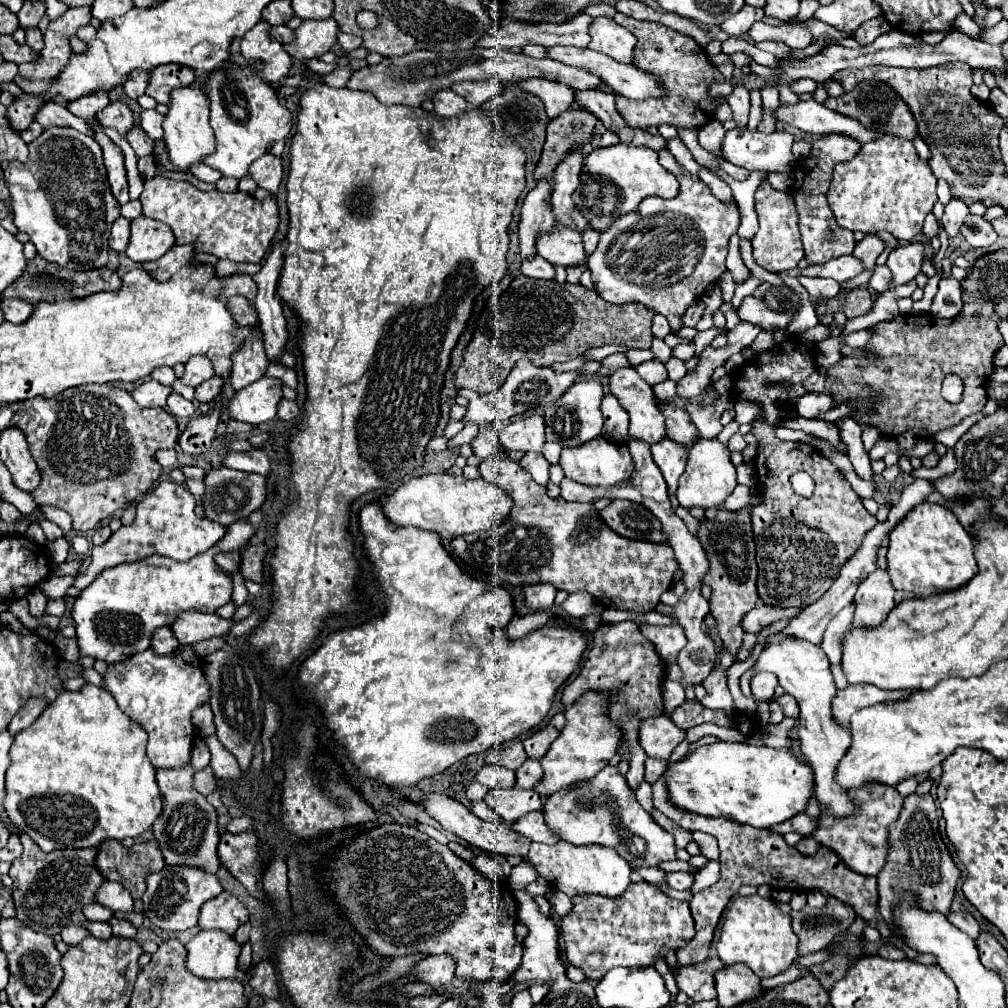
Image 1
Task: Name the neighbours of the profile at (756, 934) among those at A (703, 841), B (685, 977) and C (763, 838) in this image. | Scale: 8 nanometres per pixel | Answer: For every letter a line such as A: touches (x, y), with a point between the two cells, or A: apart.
A: apart
B: touches (721, 960)
C: touches (724, 910)

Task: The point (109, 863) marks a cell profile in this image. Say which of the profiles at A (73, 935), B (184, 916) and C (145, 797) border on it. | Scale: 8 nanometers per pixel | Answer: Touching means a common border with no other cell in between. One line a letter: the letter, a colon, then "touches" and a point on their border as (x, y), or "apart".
A: apart
B: touches (146, 887)
C: touches (108, 839)

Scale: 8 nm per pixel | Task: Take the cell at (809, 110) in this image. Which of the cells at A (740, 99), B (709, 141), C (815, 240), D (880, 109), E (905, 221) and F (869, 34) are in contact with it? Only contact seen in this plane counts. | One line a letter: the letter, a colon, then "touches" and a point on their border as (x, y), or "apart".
A: apart
B: apart
C: touches (846, 135)
D: touches (851, 118)
E: touches (873, 139)
F: apart

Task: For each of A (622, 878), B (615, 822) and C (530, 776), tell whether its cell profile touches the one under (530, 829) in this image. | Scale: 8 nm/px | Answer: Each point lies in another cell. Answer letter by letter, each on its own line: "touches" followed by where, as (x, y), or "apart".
A: touches (545, 843)
B: touches (548, 827)
C: apart

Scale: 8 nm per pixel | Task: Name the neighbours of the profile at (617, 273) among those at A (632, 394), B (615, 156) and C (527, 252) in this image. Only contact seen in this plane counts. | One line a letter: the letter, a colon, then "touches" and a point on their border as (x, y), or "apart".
A: apart
B: touches (650, 196)
C: apart

